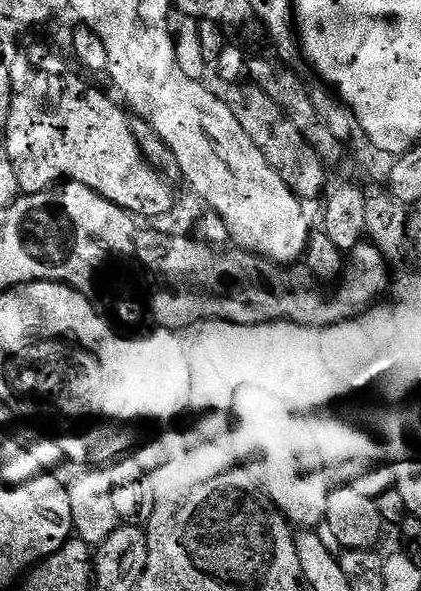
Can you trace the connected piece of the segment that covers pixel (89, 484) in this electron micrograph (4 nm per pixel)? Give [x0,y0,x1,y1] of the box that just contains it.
[28,438,120,546]

